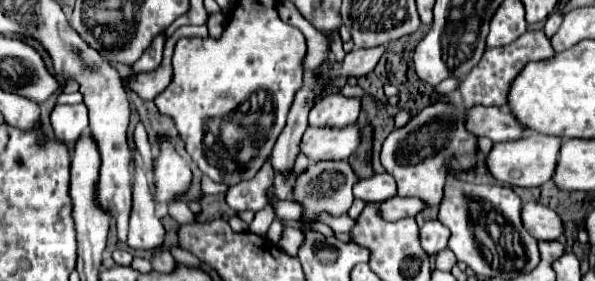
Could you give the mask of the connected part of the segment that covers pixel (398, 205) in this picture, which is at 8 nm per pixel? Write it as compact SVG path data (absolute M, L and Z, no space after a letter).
M391 197L385 203L381 203L381 213L385 219L391 221L399 221L403 217L413 217L417 213L421 213L423 209L427 209L427 203L415 197Z

